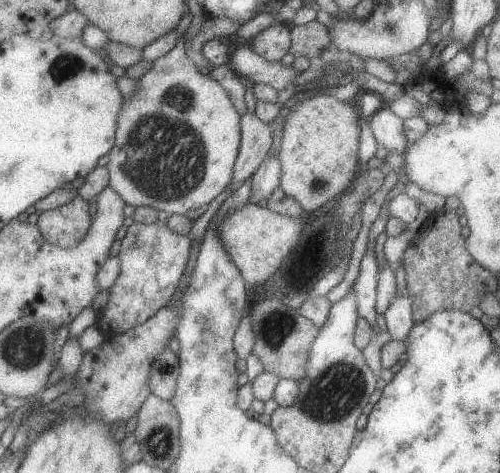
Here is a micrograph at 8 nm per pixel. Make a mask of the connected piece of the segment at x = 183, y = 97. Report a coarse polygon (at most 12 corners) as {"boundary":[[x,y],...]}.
{"boundary":[[181,40],[121,98],[109,184],[185,215],[231,182],[239,118]]}

